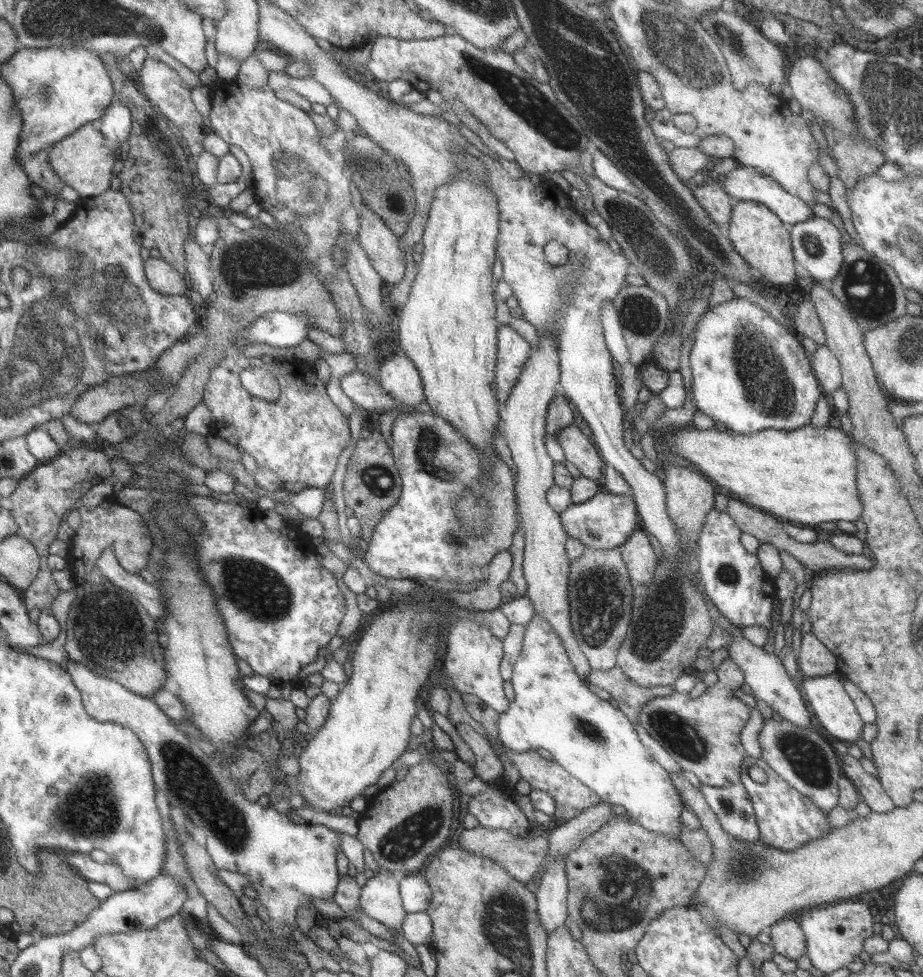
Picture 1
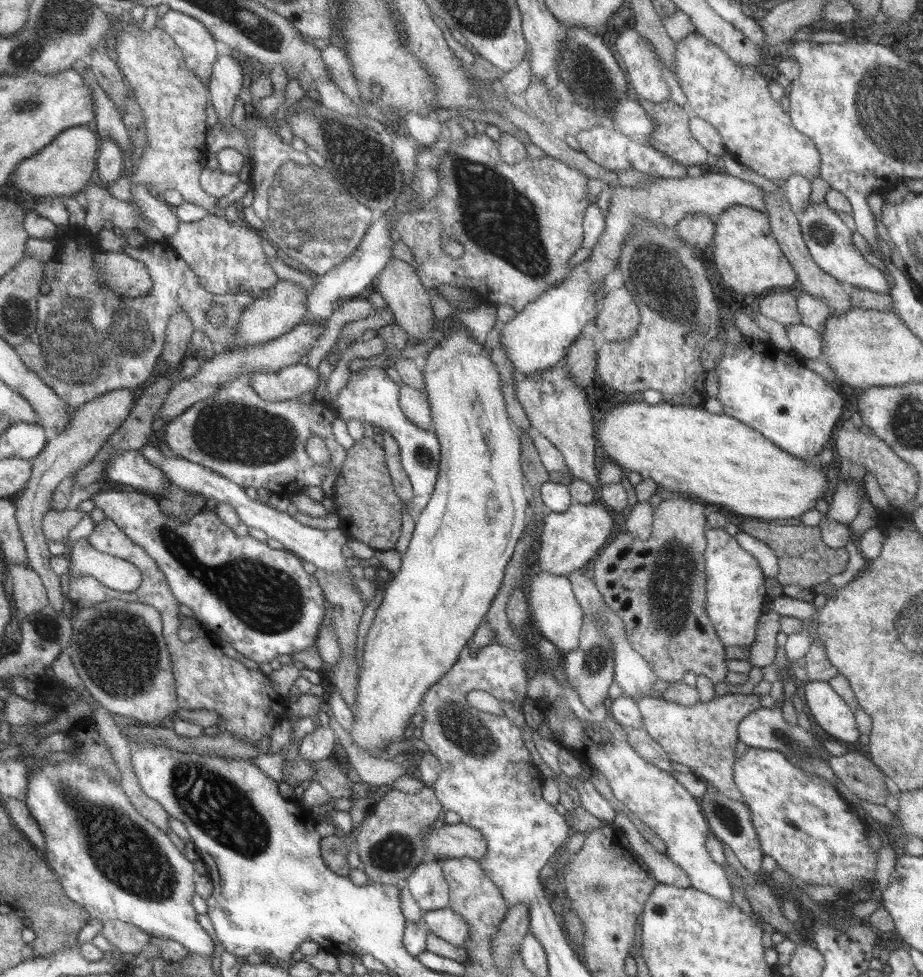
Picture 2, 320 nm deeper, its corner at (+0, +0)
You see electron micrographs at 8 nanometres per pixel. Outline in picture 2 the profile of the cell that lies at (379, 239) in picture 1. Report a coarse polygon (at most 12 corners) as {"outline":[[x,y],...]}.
{"outline":[[389,259],[374,280],[414,341],[432,334],[430,297],[412,266]]}

